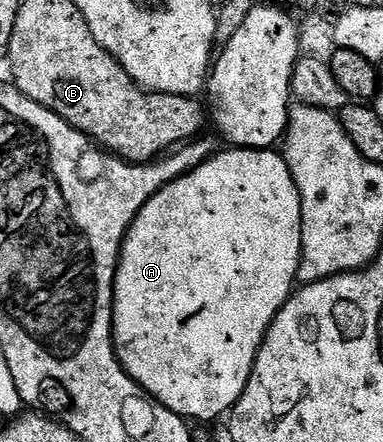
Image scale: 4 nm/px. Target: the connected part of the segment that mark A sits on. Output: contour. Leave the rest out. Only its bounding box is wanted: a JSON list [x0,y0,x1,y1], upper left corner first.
[114,147,302,421]

